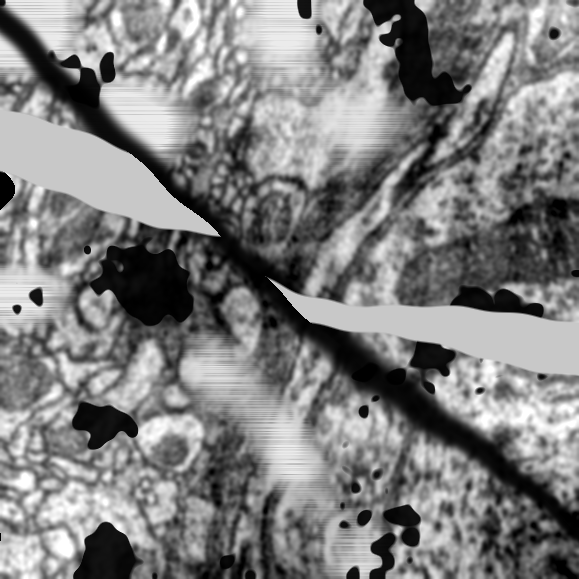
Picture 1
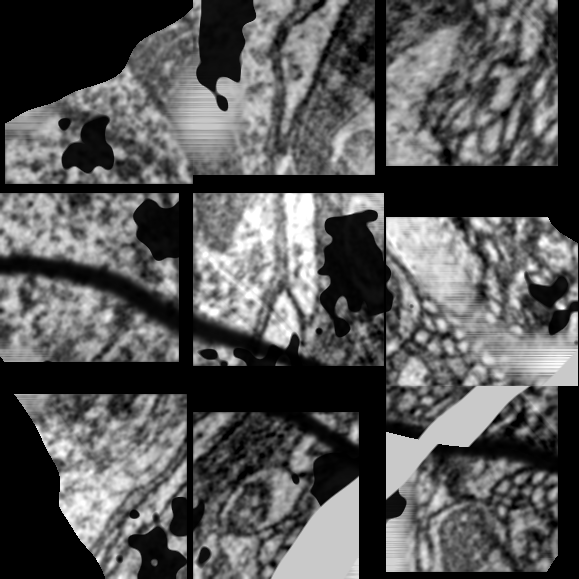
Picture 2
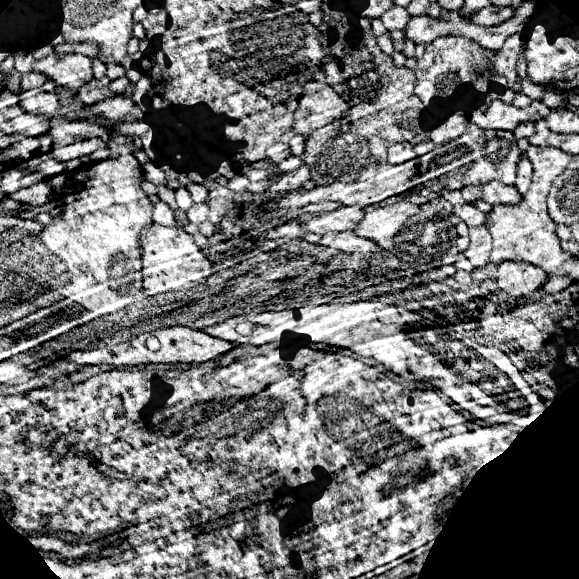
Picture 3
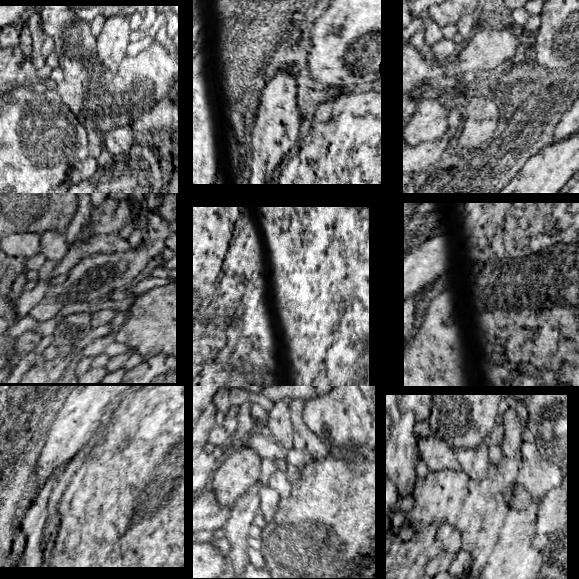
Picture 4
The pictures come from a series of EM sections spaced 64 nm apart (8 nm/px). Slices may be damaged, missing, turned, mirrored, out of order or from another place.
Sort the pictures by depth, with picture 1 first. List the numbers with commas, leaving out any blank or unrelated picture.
1, 2, 4, 3

